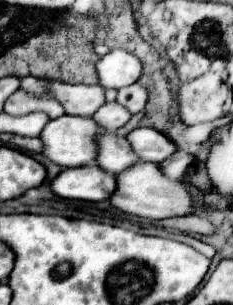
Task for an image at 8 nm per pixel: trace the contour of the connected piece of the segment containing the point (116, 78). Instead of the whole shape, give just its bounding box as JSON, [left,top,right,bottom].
[97,50,143,90]

